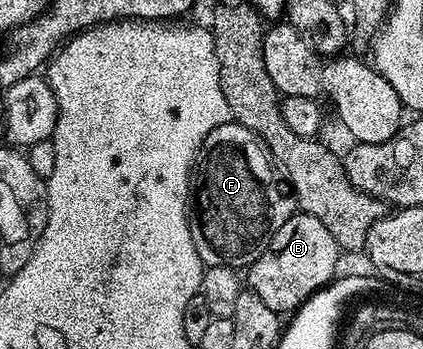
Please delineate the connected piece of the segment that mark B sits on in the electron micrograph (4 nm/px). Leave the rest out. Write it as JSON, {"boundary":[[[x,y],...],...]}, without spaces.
{"boundary":[[[298,211],[286,220],[276,235],[272,235],[266,249],[248,267],[250,274],[245,274],[244,281],[249,292],[260,295],[267,307],[272,307],[279,315],[286,315],[335,280],[339,272],[338,256],[340,250],[336,239],[332,239],[332,231],[328,231],[320,219]]]}

